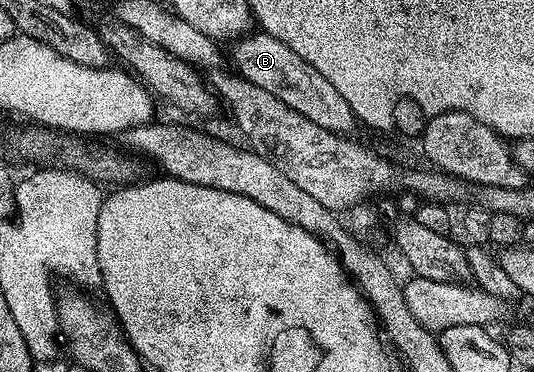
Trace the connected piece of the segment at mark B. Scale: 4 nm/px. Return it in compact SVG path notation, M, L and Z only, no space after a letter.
M262 31L242 36L233 46L234 70L245 80L274 94L288 108L295 109L320 128L344 135L352 132L350 130L356 125L357 118L348 105L345 94L336 92L335 85L323 77L313 65L308 65L290 46Z

